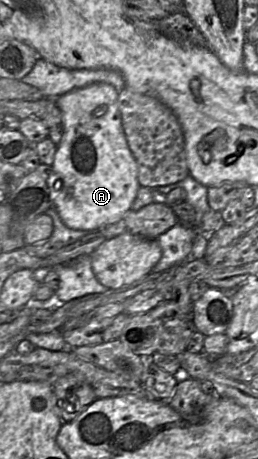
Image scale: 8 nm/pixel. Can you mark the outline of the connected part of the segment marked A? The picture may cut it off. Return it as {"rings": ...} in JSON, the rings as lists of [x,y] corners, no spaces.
{"rings":[[[93,83],[54,99],[62,113],[64,134],[47,181],[52,207],[70,229],[93,232],[120,221],[131,210],[140,187],[138,167],[129,149],[118,104],[119,93],[108,83]]]}

